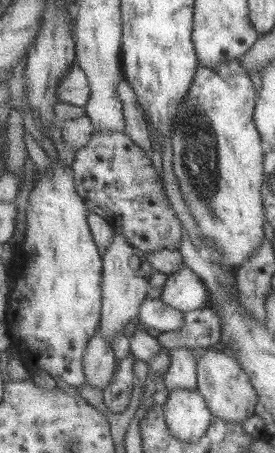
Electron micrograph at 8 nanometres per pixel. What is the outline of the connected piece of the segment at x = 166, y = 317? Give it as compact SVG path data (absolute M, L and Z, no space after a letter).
M161 298L145 299L141 304L138 320L161 333L180 331L185 323L185 313L164 304Z

